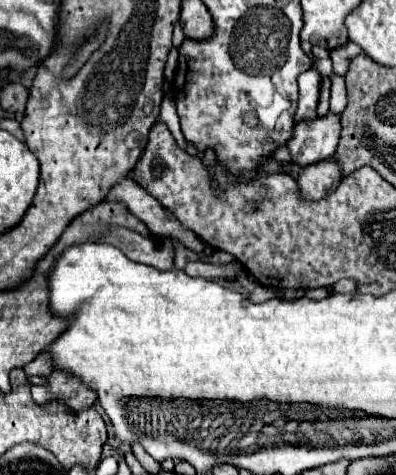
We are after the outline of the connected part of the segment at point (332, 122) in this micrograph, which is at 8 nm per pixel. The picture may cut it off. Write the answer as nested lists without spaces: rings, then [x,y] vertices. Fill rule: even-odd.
[[[333,113],[297,123],[291,139],[287,141],[291,161],[299,167],[307,167],[331,159],[339,143],[339,131],[339,117]]]

